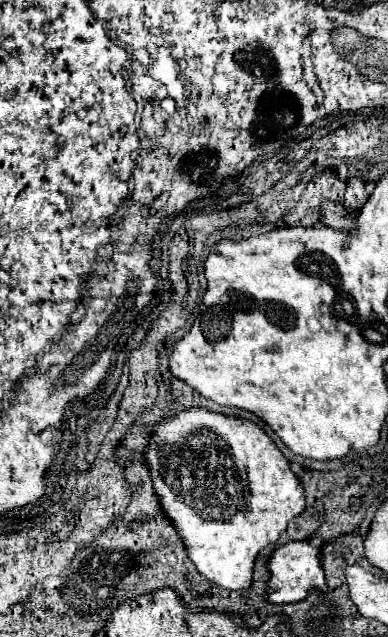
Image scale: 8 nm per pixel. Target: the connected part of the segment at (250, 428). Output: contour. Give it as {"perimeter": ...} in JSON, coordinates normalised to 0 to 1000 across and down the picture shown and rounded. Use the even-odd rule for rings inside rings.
{"perimeter":[[[526,641],[474,644],[474,647],[443,653],[433,659],[423,659],[423,662],[412,662],[407,669],[397,669],[392,697],[387,697],[381,710],[376,710],[376,719],[381,719],[387,741],[392,741],[397,769],[412,779],[412,794],[428,804],[428,810],[443,816],[443,823],[459,829],[464,841],[469,841],[469,848],[479,854],[490,879],[505,885],[505,892],[510,892],[515,901],[526,901],[541,914],[552,914],[567,923],[582,923],[582,926],[639,926],[649,920],[649,907],[655,907],[655,879],[665,876],[670,863],[680,857],[701,854],[701,851],[711,851],[716,838],[727,832],[737,832],[742,819],[758,816],[763,810],[773,810],[773,804],[784,804],[784,791],[789,791],[784,788],[784,766],[778,766],[773,754],[763,750],[763,744],[747,738],[747,725],[732,719],[732,713],[706,697],[706,691],[691,681],[680,681],[680,675],[665,672],[644,659],[619,659],[619,656],[603,656],[603,653],[577,653],[577,650],[562,650],[562,647],[526,644]]]}

